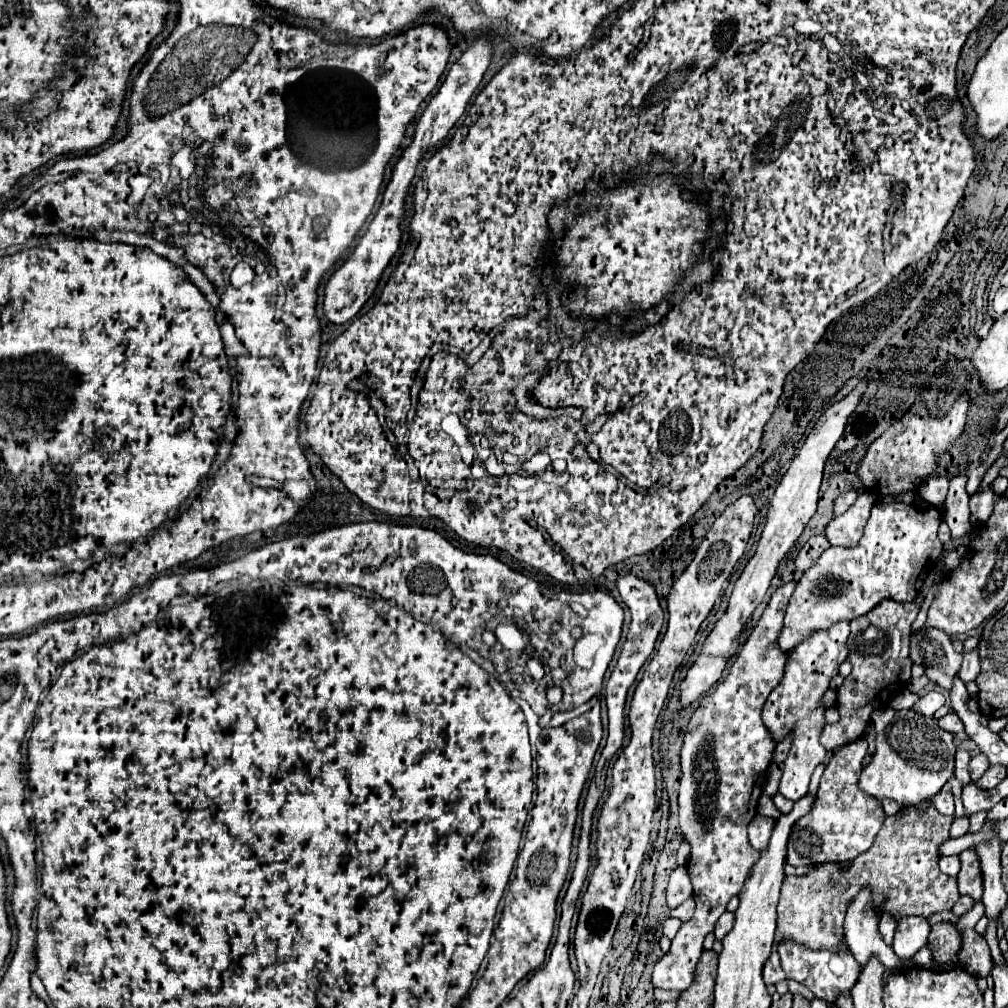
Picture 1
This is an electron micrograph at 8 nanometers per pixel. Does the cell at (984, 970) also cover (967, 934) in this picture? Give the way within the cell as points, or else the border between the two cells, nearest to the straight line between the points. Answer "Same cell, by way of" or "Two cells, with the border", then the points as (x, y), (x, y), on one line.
Same cell, by way of (984, 960)

